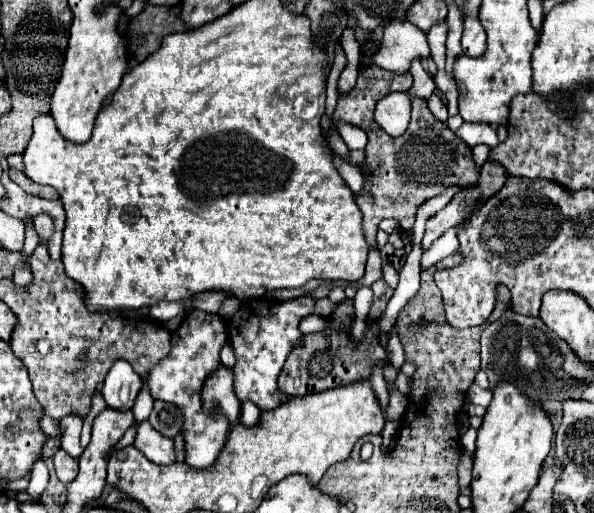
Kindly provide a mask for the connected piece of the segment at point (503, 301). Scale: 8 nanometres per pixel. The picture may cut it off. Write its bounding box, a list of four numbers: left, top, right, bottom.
[489,286,511,322]

